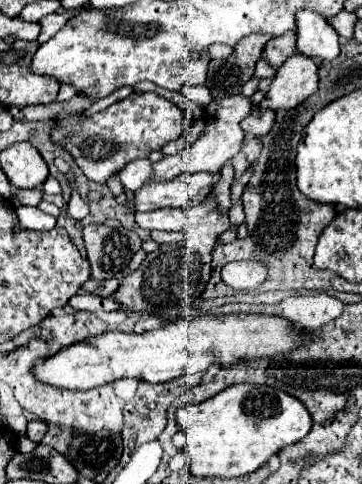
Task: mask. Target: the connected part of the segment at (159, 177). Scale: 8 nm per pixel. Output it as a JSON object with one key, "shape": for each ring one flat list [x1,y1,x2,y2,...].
{"shape":[[234,95,234,97,222,97,222,99,214,99,208,109,206,109,206,131,204,135,190,143,184,153,174,155,174,157,162,157,162,161,154,163,154,173,150,177,150,181,162,183,162,181,170,181,174,177,178,177,180,173,188,173,188,171,220,171,224,167,226,161,230,161,234,155,240,153,242,145,244,145,244,131,240,127,240,121,244,117,248,117,254,111,254,103,250,97,244,95]]}

